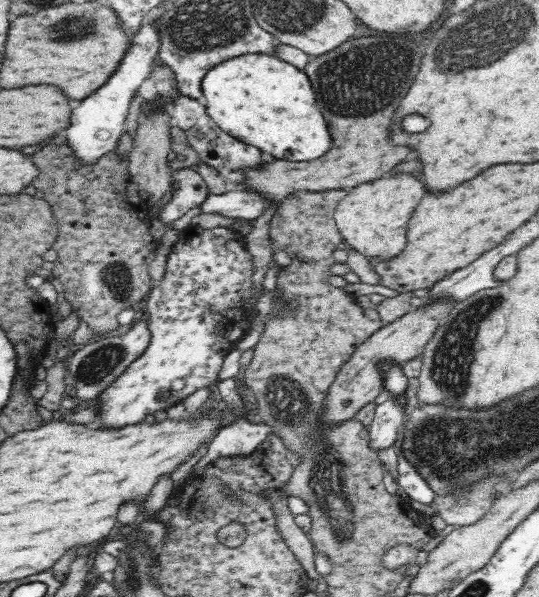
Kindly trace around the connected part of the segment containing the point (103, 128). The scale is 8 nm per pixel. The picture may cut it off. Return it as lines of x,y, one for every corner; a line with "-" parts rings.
159,17
151,18
142,24
139,33
133,36
131,48
127,50
115,76
111,76
111,80
107,80
99,88
99,92
94,92
85,100
79,101
81,102
79,108
73,110
71,126
67,126
63,134
66,137
66,142
73,147
75,157
83,165
95,163
106,152
117,148
117,140
126,130
125,117
127,110
129,110
129,104
131,104
131,98
137,93
143,81
149,78
152,62
158,58
161,44

